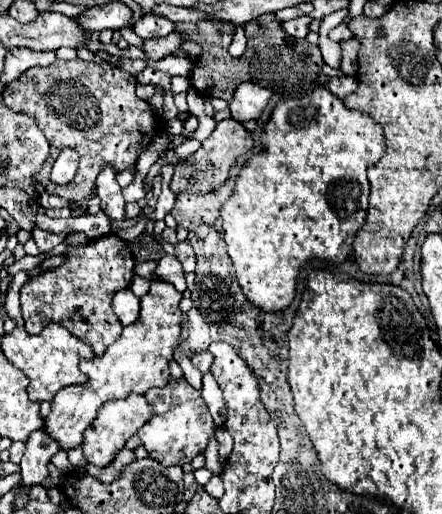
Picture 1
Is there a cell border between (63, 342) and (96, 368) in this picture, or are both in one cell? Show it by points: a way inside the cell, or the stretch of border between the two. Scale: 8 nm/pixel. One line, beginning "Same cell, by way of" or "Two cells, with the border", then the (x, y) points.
Two cells, with the border (52, 403), (54, 396), (62, 388), (82, 385), (86, 382), (87, 376), (80, 370), (79, 361), (81, 359), (92, 359), (95, 355)

